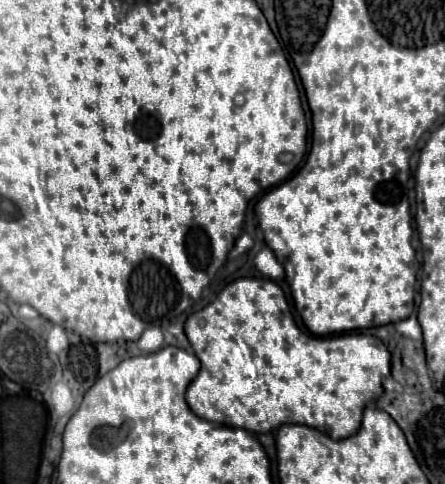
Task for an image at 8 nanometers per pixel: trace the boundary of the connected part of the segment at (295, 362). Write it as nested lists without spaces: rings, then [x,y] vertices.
[[[238,279],[230,285],[224,287],[224,291],[218,295],[216,301],[212,301],[208,307],[204,307],[202,311],[198,313],[192,313],[186,321],[186,337],[188,341],[192,343],[194,347],[194,353],[196,357],[200,359],[202,367],[200,367],[200,373],[196,375],[196,379],[190,383],[188,391],[186,391],[186,401],[190,405],[190,409],[206,419],[206,421],[212,421],[212,423],[220,423],[220,425],[228,425],[228,427],[240,427],[240,429],[246,429],[250,433],[270,433],[270,431],[278,431],[282,425],[288,425],[288,423],[294,423],[294,425],[306,425],[306,427],[312,427],[312,429],[318,429],[320,433],[328,435],[330,439],[334,441],[340,441],[340,439],[346,439],[346,437],[352,437],[358,433],[360,425],[362,425],[362,413],[366,409],[366,405],[370,401],[376,401],[382,393],[384,393],[384,381],[386,377],[390,377],[392,373],[392,359],[390,359],[390,351],[386,349],[386,345],[374,337],[374,335],[364,335],[364,333],[346,333],[346,335],[334,335],[334,337],[316,337],[316,335],[310,335],[310,333],[304,333],[298,329],[292,313],[290,313],[290,307],[286,303],[286,297],[282,293],[282,289],[270,281],[270,279]]]

